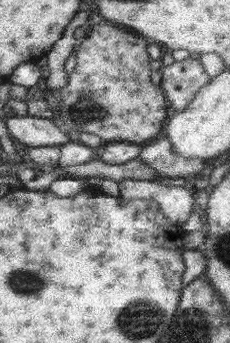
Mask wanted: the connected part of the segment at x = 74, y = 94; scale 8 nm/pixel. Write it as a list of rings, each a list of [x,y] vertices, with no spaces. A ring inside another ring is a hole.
[[[102,20],[93,26],[90,37],[78,49],[78,67],[70,75],[70,81],[61,91],[62,103],[56,107],[58,120],[65,128],[75,129],[98,136],[102,142],[132,142],[144,145],[154,137],[163,134],[164,123],[168,119],[168,103],[164,90],[152,83],[152,59],[148,55],[148,41],[144,36],[136,37],[128,33],[128,28]]]

